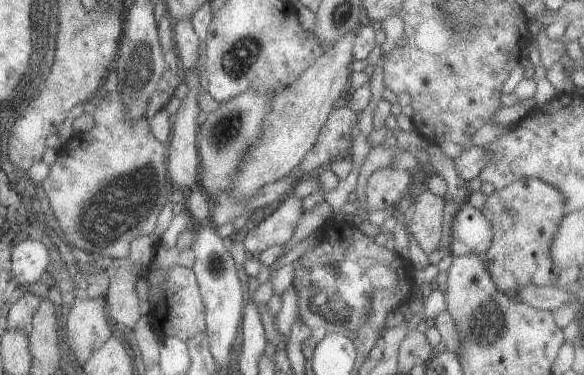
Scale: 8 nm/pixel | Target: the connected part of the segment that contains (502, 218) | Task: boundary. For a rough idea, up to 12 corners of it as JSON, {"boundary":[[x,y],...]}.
{"boundary":[[532,177],[495,189],[479,210],[484,264],[515,301],[553,285],[549,250],[561,190]]}

